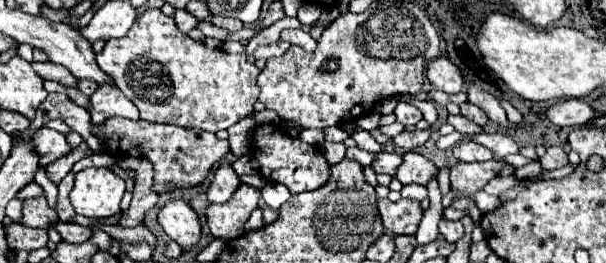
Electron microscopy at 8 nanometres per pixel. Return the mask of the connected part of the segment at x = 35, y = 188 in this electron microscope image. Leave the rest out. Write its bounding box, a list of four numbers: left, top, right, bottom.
[16,181,44,200]

